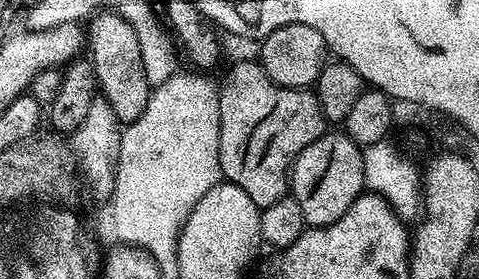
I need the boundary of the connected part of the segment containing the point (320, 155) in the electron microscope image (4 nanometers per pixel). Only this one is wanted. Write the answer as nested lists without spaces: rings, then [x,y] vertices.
[[[327,133],[312,141],[312,145],[296,157],[290,168],[288,191],[300,205],[307,228],[312,228],[327,227],[340,221],[340,217],[344,217],[358,196],[363,194],[365,186],[362,148],[344,133]]]

